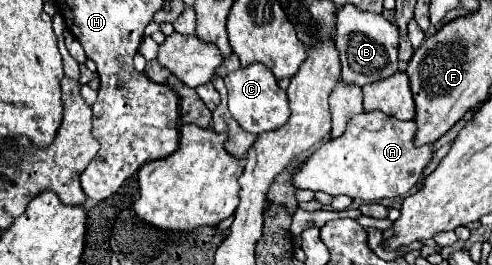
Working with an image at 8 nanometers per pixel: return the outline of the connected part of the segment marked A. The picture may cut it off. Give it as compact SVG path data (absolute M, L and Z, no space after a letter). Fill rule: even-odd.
M379 111L355 115L349 119L349 125L341 137L323 141L319 149L299 165L291 183L299 191L323 191L331 197L347 195L363 201L403 197L419 183L423 169L433 157L433 145L413 145L415 131L417 127L413 121L399 121Z

